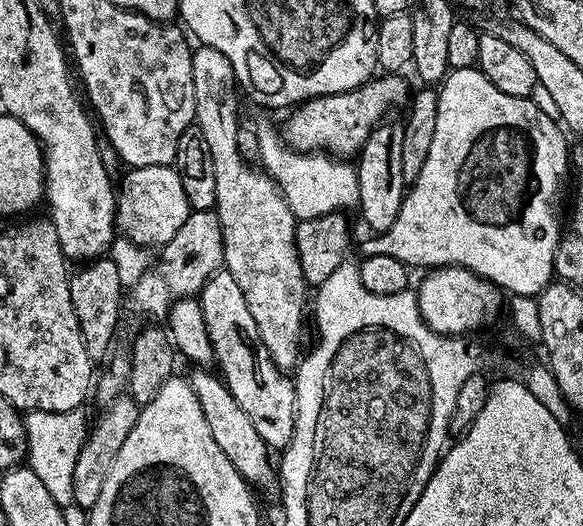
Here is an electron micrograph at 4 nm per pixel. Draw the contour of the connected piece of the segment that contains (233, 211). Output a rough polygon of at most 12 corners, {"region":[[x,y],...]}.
{"region":[[195,47],[194,124],[216,173],[224,268],[272,362],[303,351],[296,217],[236,150],[234,71]]}

